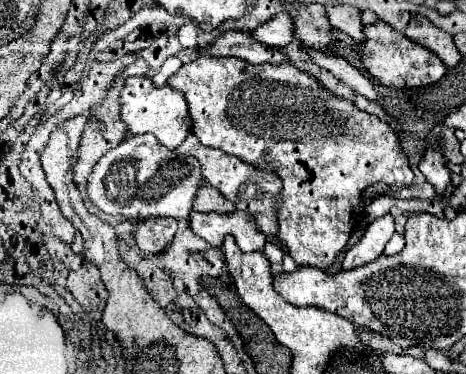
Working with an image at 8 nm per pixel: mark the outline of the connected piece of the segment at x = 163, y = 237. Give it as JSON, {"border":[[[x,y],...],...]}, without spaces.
{"border":[[[142,218],[138,220],[138,226],[134,228],[132,236],[136,246],[146,254],[160,254],[164,246],[172,240],[172,234],[176,234],[178,226],[174,218]]]}

